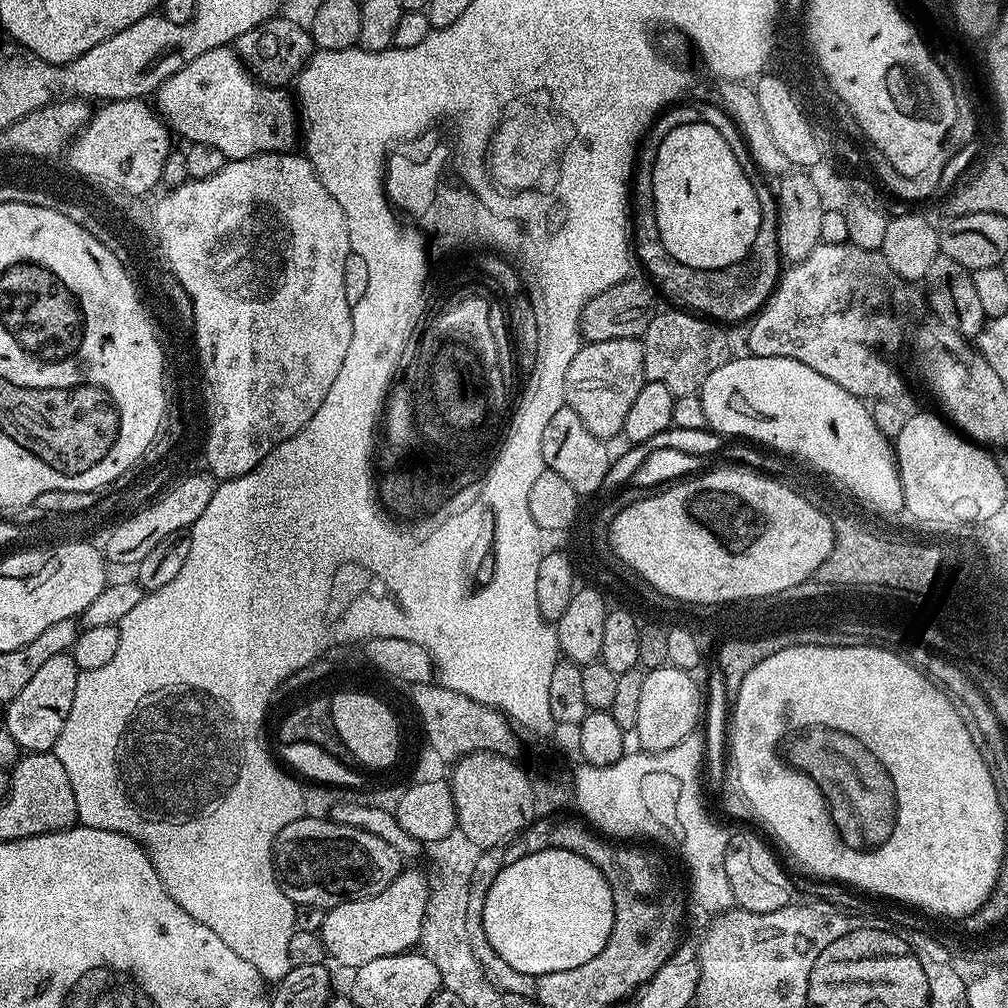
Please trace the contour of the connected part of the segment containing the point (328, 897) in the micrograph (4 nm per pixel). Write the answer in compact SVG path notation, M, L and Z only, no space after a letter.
M306 814L302 819L290 822L286 830L276 835L272 866L276 869L276 881L280 883L282 894L286 894L293 904L309 904L327 910L347 900L361 900L382 894L382 890L386 890L386 886L400 876L402 857L394 846L382 842L382 838L377 838L375 834L366 834L366 830L358 830L354 826L342 826L331 818L319 820L312 814Z

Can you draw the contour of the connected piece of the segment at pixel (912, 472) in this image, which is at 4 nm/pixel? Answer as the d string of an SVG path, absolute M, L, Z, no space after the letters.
M920 412L905 419L894 441L896 473L902 486L902 508L911 508L916 517L940 531L954 530L969 520L986 520L992 516L1000 506L1007 481L981 445L965 438L936 416Z

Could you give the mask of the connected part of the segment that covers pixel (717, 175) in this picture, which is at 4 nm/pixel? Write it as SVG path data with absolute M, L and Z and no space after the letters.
M703 119L670 130L670 134L666 134L666 138L662 138L662 142L658 146L658 154L652 163L652 211L656 213L656 229L665 250L678 262L682 262L686 266L705 270L719 270L737 264L738 261L747 258L749 250L752 249L754 238L762 230L762 224L760 224L760 200L756 197L756 192L752 189L752 184L748 181L748 176L744 173L744 168L740 165L740 160L736 155L738 155L737 149L729 146L726 138L722 138L722 134L718 134L718 130L714 126L707 124Z

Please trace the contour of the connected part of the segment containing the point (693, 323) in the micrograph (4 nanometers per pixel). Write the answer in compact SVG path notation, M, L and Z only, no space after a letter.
M668 310L672 312L658 311L651 317L642 335L642 366L644 367L644 378L647 383L660 382L670 390L673 397L694 396L700 391L700 387L718 370L718 366L723 364L729 355L728 344L724 341L724 336L719 332L713 321L705 320L699 314L693 314L687 310Z

